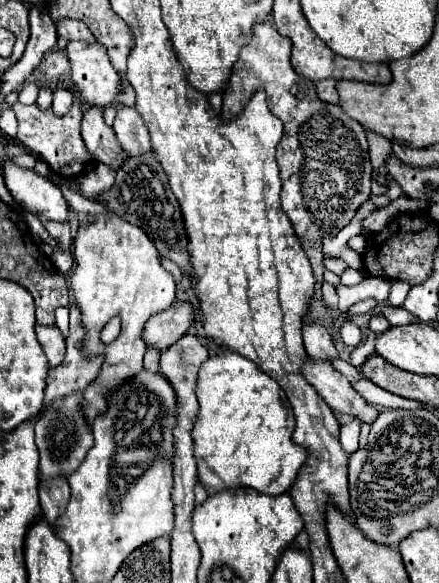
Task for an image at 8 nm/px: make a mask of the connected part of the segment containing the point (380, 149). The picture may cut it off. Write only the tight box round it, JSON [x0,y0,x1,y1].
[365,129,391,169]

